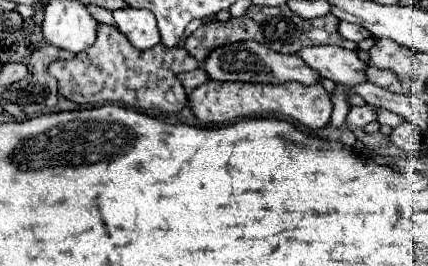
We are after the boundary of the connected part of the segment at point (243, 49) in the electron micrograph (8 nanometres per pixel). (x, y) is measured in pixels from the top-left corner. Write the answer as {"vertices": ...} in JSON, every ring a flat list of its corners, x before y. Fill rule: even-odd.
{"vertices":[[255,41,231,43,211,51,211,55,205,61,205,71,215,81,243,81,243,83,247,81,247,83,271,83,271,85,281,85,289,81,297,81,301,85,321,83,321,75,315,69,311,69,299,55,275,53,273,49,259,45]]}

